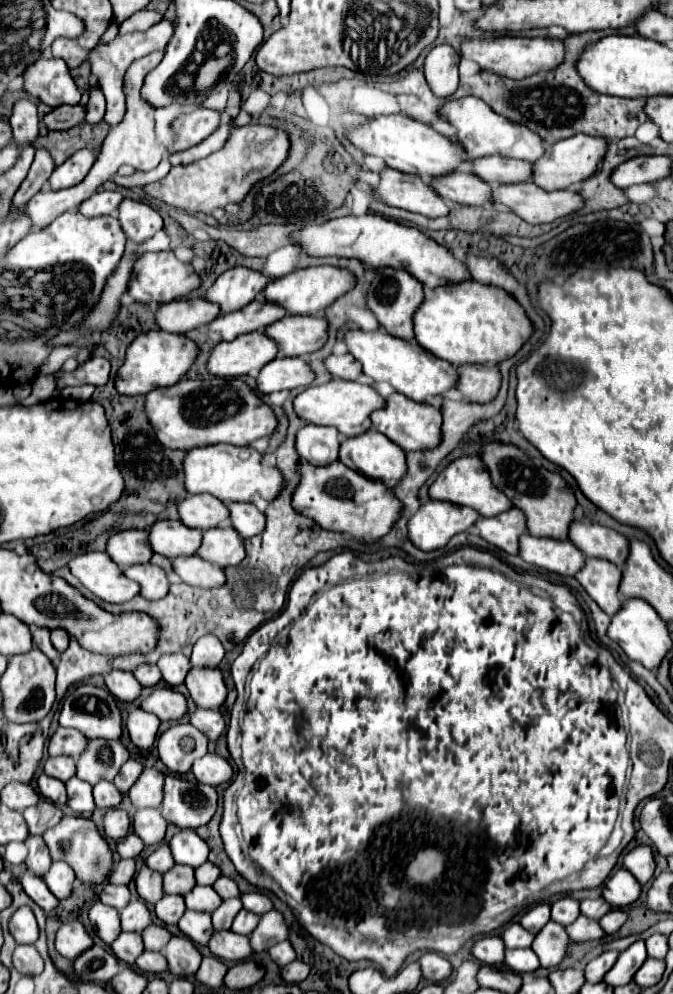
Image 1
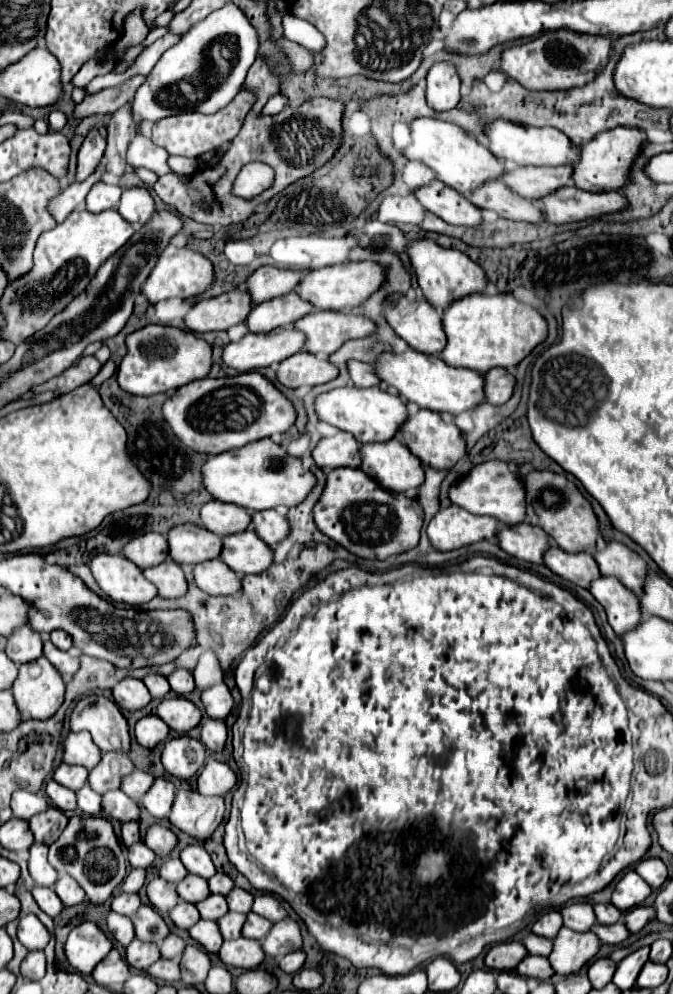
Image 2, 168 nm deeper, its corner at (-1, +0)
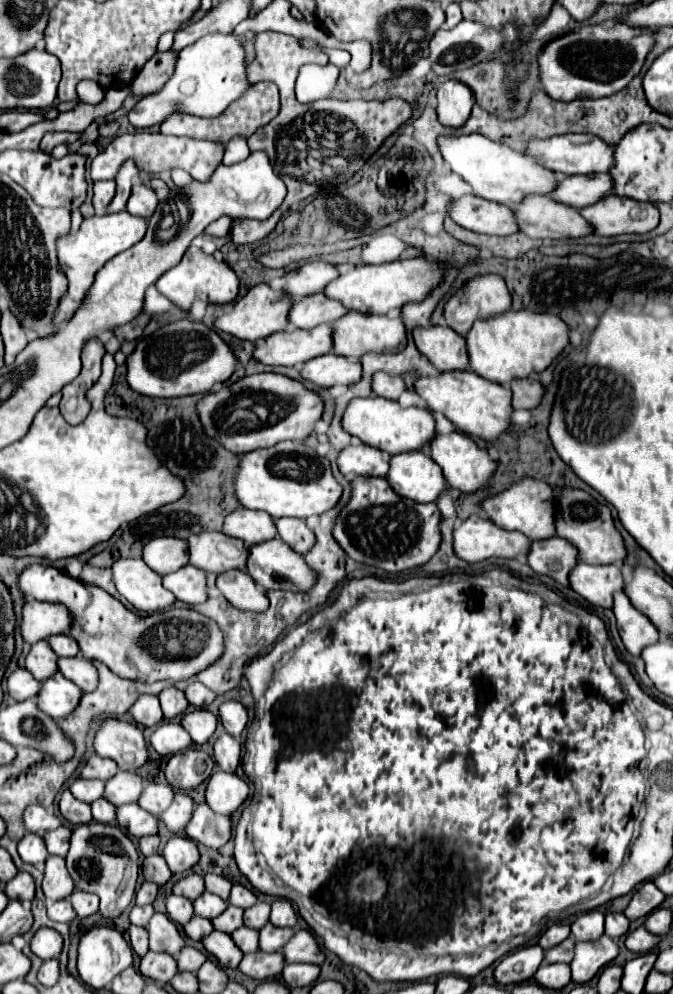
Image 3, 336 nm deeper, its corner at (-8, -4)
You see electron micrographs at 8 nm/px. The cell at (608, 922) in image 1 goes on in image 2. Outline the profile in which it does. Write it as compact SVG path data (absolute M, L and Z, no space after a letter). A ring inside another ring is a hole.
M635 907L631 911L627 911L623 915L623 925L627 927L629 933L637 933L639 929L645 927L645 923L649 923L655 917L655 909L653 907Z

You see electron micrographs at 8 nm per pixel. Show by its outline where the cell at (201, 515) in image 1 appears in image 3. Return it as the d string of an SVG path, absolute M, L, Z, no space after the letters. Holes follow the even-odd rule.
M244 507L226 517L222 533L242 539L248 543L248 547L252 543L262 543L264 539L278 537L274 517L270 517L266 511L250 511Z

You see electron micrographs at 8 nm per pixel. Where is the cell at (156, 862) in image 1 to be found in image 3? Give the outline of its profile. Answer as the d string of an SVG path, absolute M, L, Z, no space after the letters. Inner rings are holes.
M196 873L180 879L180 881L174 885L174 895L182 895L182 897L186 897L186 899L190 899L190 901L198 899L204 891L206 891L206 887L204 887L204 877L202 877L202 875L196 875Z

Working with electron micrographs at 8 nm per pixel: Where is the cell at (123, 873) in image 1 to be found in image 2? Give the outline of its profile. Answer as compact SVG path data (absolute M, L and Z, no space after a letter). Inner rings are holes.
M131 869L121 883L121 889L125 893L137 893L143 887L143 883L145 883L145 869Z

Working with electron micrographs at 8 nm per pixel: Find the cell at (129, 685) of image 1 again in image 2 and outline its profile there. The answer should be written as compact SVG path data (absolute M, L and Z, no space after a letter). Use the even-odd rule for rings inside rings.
M125 677L113 687L113 699L121 709L139 711L151 701L151 695L141 679Z

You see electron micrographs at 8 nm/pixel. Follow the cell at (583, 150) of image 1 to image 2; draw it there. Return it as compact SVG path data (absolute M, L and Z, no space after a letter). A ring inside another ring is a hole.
M617 127L599 133L595 139L579 147L579 161L573 165L573 175L571 175L573 183L583 191L617 191L619 187L625 185L631 163L639 153L643 141L645 141L643 131L629 127Z

